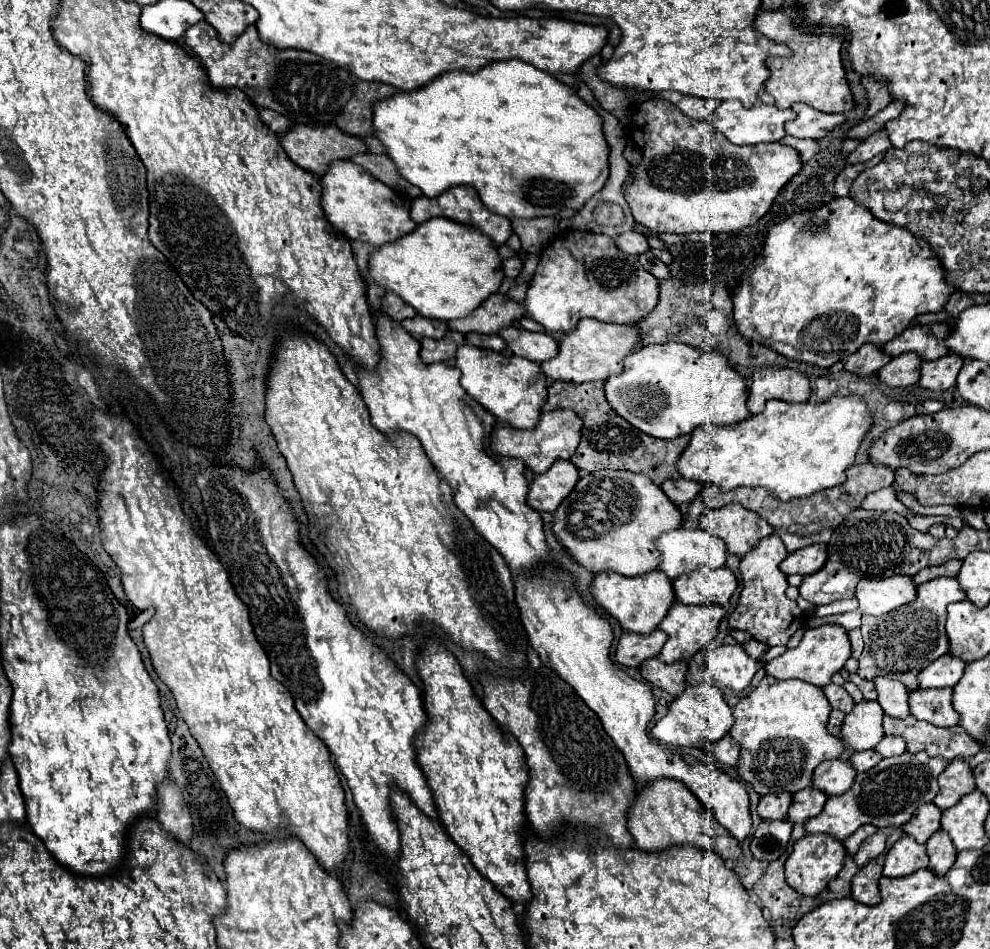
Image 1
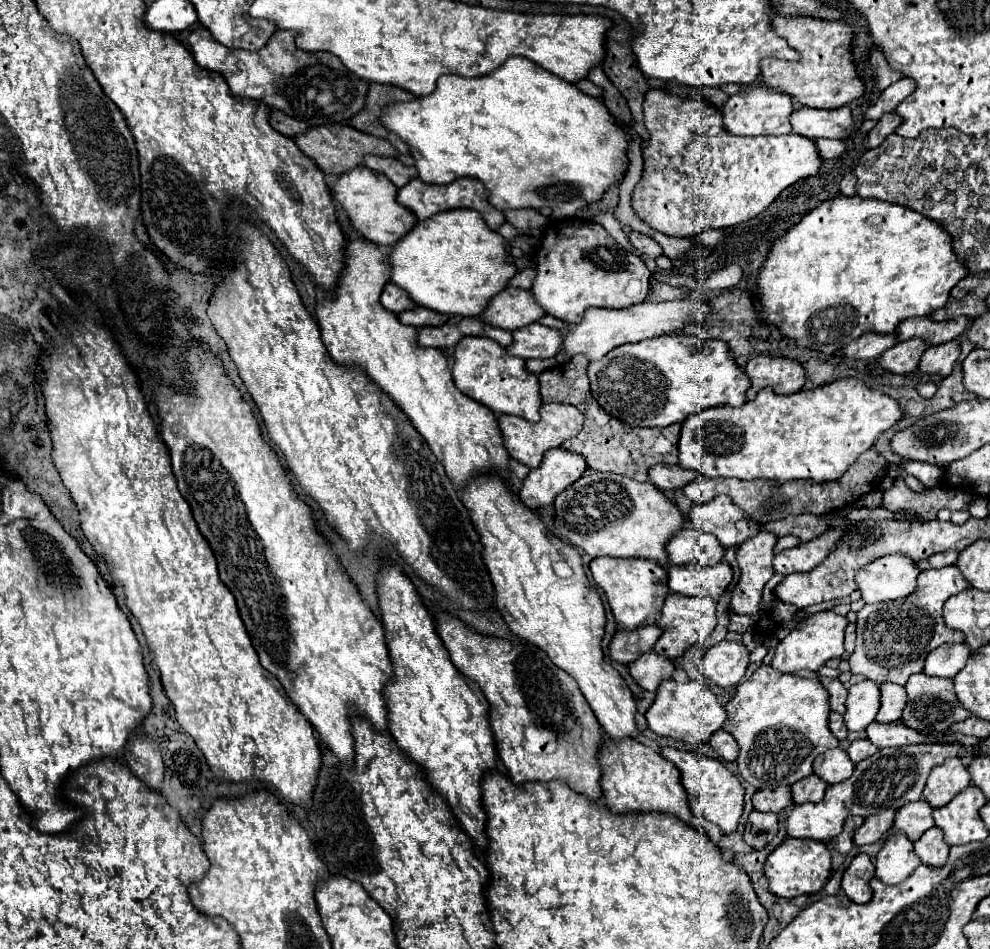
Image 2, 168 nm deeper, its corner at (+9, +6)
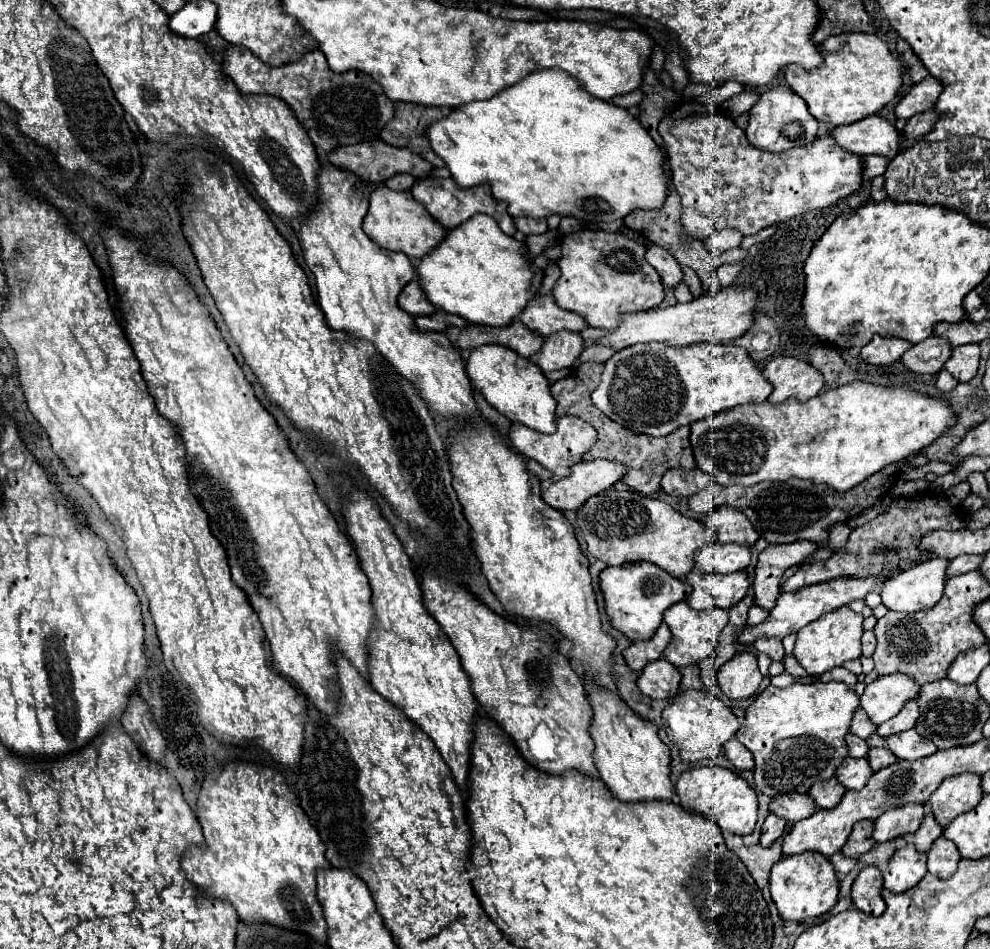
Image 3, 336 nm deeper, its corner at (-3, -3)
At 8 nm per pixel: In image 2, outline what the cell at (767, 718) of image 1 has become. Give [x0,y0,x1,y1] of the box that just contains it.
[723,664,839,790]

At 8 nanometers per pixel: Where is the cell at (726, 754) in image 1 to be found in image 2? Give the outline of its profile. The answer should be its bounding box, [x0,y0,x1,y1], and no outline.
[711,730,739,762]

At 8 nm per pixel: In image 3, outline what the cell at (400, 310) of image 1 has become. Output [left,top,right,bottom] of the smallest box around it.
[399,281,435,317]

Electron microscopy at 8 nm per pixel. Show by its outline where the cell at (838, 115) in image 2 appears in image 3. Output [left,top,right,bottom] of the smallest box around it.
[831,115,903,159]

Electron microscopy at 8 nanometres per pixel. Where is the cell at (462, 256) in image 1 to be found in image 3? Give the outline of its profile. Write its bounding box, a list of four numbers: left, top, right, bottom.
[417,215,543,327]

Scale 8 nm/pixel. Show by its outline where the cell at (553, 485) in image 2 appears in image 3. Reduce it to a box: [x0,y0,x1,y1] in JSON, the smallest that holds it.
[543,459,627,511]

